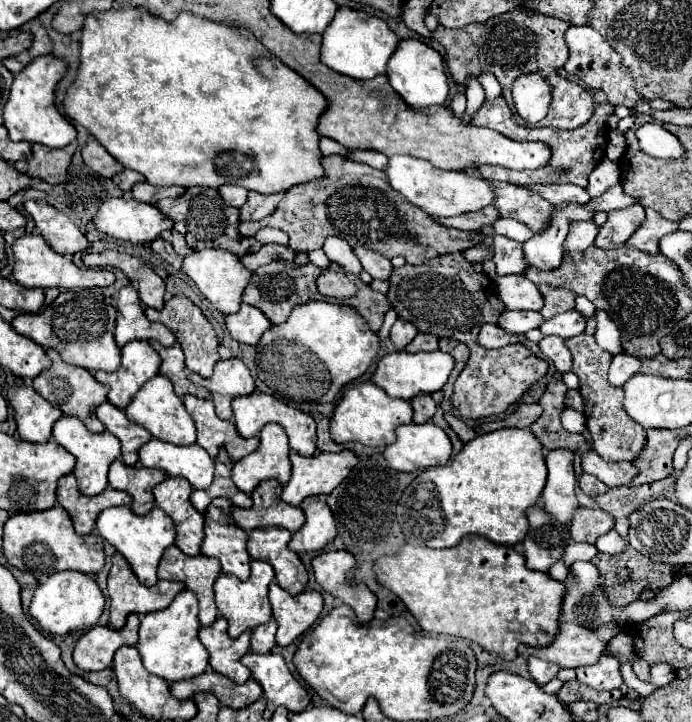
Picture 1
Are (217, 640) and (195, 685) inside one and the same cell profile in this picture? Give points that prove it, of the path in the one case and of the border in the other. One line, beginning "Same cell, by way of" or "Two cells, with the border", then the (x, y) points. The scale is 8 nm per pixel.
Two cells, with the border (209, 669), (239, 684), (244, 684), (251, 678)

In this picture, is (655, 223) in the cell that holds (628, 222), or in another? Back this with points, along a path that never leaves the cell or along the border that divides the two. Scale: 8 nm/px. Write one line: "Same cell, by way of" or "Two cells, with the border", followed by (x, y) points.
Two cells, with the border (627, 244), (628, 239), (630, 239), (630, 237), (636, 232), (636, 229), (639, 229), (639, 226), (645, 221), (645, 208)

